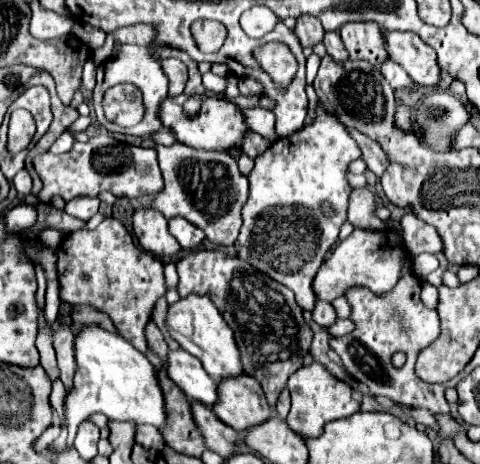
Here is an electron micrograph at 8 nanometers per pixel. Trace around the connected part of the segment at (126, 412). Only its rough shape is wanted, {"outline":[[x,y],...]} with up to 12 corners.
{"outline":[[82,326],[66,446],[78,424],[166,424],[156,368],[120,334]]}

